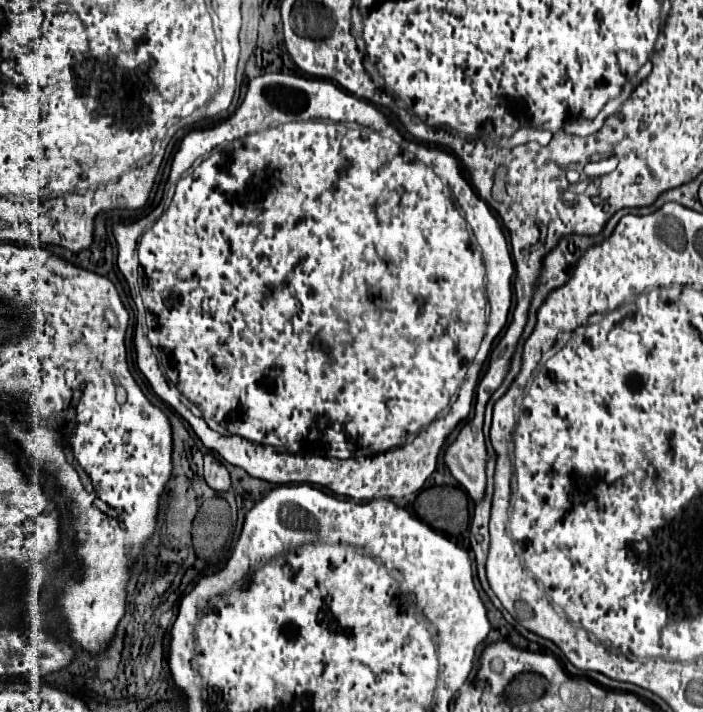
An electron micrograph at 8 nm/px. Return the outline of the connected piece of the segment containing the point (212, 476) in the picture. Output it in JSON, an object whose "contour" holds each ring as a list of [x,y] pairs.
{"contour":[[[205,455],[205,481],[215,491],[227,491],[231,487],[229,471],[215,455]]]}

